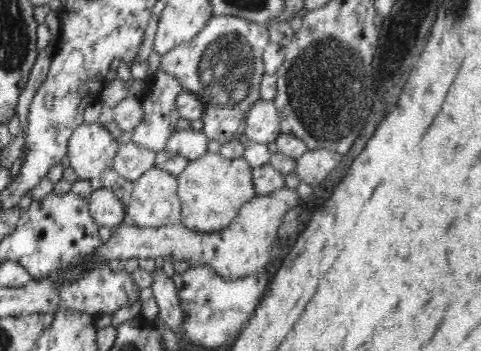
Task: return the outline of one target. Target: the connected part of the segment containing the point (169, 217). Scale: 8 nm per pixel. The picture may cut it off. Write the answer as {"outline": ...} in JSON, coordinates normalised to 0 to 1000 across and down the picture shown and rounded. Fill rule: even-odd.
{"outline":[[[318,470],[283,519],[274,575],[262,587],[264,632],[283,647],[341,647],[376,635],[368,504]]]}

